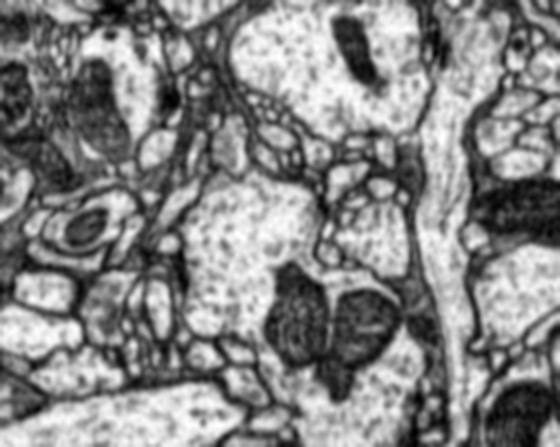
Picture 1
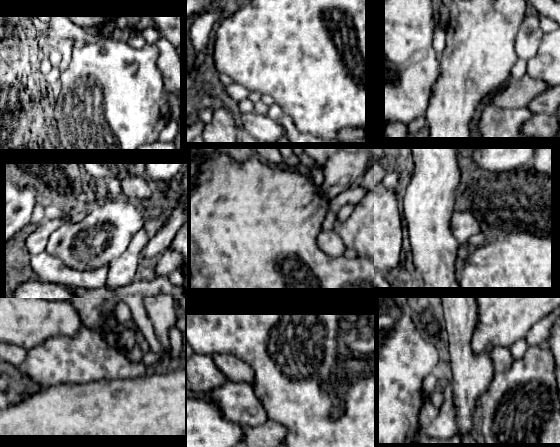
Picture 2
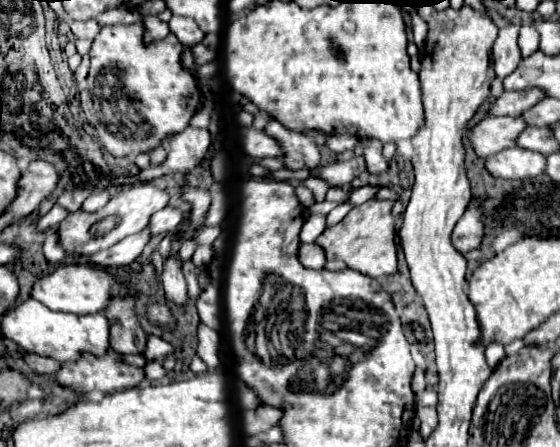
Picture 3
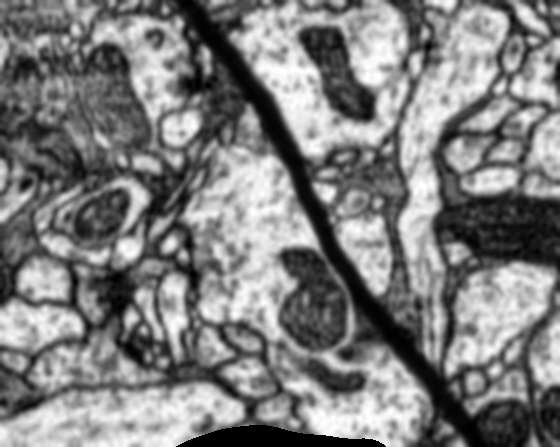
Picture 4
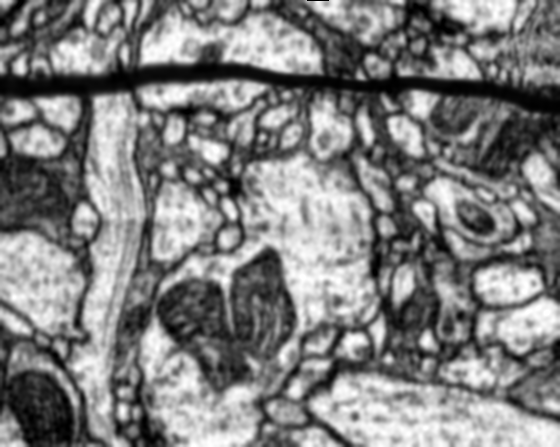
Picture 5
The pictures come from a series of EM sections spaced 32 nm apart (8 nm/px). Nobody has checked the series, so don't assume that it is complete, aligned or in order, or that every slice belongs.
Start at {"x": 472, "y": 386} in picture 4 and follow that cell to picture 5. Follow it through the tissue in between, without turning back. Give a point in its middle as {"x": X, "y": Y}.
{"x": 59, "y": 348}

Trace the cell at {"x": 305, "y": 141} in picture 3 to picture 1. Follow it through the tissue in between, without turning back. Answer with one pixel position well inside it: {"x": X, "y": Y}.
{"x": 317, "y": 154}

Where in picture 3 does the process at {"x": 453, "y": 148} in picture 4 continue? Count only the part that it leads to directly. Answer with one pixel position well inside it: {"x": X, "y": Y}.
{"x": 492, "y": 135}

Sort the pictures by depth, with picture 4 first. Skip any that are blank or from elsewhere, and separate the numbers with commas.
4, 2, 1, 5, 3

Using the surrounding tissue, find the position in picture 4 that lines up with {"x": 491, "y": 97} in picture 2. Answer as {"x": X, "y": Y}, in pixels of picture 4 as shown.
{"x": 467, "y": 119}

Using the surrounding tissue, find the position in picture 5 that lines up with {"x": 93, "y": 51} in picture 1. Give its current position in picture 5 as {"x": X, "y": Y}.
{"x": 465, "y": 73}

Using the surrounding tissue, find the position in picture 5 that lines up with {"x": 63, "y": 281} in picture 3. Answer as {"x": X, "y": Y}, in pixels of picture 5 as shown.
{"x": 512, "y": 275}

